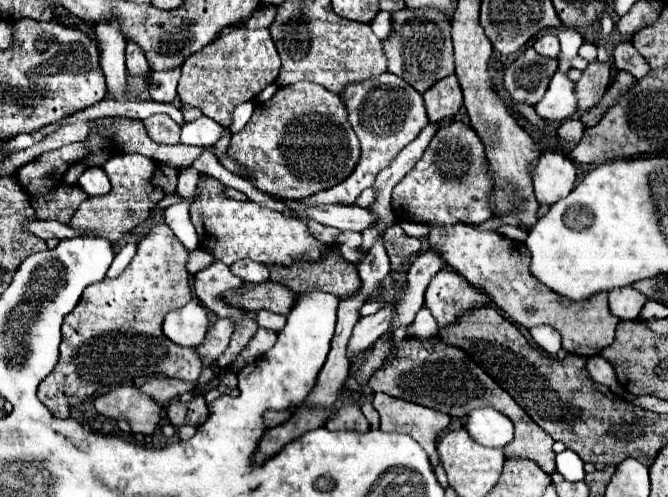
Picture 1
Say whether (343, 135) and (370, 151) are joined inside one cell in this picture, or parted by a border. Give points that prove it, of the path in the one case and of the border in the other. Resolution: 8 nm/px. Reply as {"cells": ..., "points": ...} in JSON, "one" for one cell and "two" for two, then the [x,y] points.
{"cells":"two","points":[[301,201],[303,198],[321,193],[344,182],[351,176],[355,166],[359,163],[360,142],[349,122],[348,112],[341,97]]}

